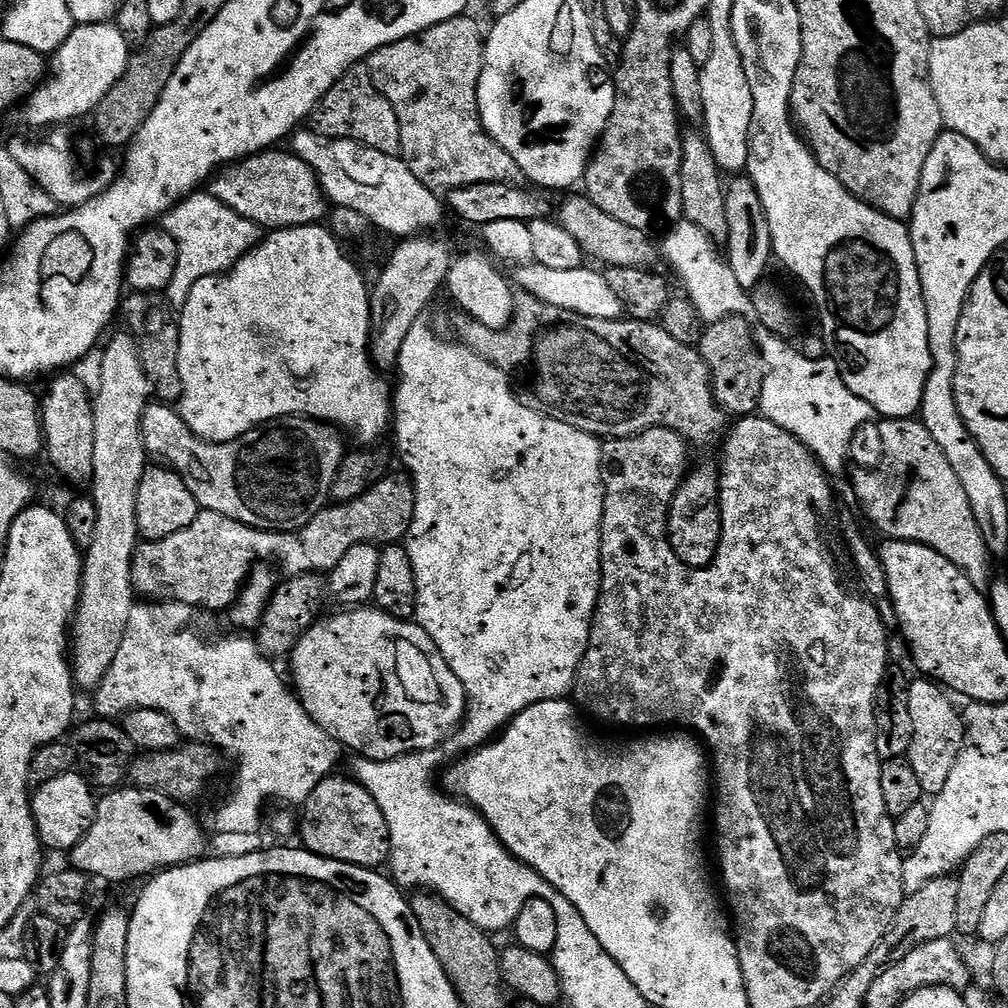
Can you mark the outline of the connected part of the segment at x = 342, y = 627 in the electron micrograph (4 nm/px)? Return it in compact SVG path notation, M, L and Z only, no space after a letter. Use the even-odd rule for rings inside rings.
M352 606L347 610L340 610L337 616L332 616L329 620L324 619L317 619L312 627L301 634L300 639L292 647L290 663L292 663L293 681L291 680L291 683L306 714L310 714L310 718L314 718L314 722L318 722L318 726L322 726L322 730L326 730L326 734L333 736L347 751L349 748L350 751L357 752L355 754L357 757L365 760L393 760L411 752L428 752L432 748L441 747L459 728L460 721L468 710L468 696L464 693L462 682L458 682L454 670L450 670L446 658L442 658L438 646L434 646L434 638L430 638L430 634L426 634L426 630L422 630L419 624L412 620L394 618L375 606Z

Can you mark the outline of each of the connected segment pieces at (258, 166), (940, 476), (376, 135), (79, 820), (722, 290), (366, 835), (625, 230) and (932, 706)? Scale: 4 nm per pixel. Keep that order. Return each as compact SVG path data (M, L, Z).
M280 151L259 152L256 156L248 156L242 161L219 169L210 184L212 195L218 198L218 202L230 206L230 210L242 214L242 218L260 225L264 230L297 228L323 221L329 215L330 204L320 189L320 183L314 170L310 170L310 166L306 166L306 162L302 162L302 158L298 158L295 152Z
M884 418L879 423L884 461L881 462L880 468L860 468L852 476L852 492L860 499L861 510L868 515L869 522L881 532L881 537L930 546L930 550L938 550L938 554L942 554L946 562L954 562L954 566L958 566L958 570L962 570L962 574L970 578L973 586L981 590L987 589L994 576L994 558L982 542L974 510L970 510L970 502L966 499L966 490L962 490L962 482L958 482L950 462L946 462L946 454L942 454L938 442L930 438L930 430L926 430L926 426L919 419Z
M367 63L355 64L330 90L320 99L318 107L310 117L311 131L317 132L329 140L349 140L358 142L370 150L382 150L382 154L400 156L402 146L402 130L398 126L398 114L394 114L394 106L386 102L372 81Z
M69 770L50 779L45 785L37 787L31 793L32 817L36 827L36 836L45 849L53 848L56 852L71 853L78 842L90 830L96 813L97 793L91 784L80 775L79 771Z
M681 222L667 229L668 237L662 244L662 256L668 259L670 267L676 271L678 279L684 283L683 291L690 302L698 310L700 319L706 324L720 321L722 318L733 314L743 313L746 308L746 296L736 284L734 270L730 270L727 259L722 255L717 245L709 239L698 226L687 222Z
M333 774L326 777L306 798L298 812L298 839L307 851L327 860L353 864L359 868L379 869L392 855L390 830L378 802L355 778Z
M568 194L561 204L558 204L558 222L582 246L585 257L601 260L608 268L621 268L630 266L631 268L648 268L658 260L658 248L651 244L649 233L634 230L634 226L626 226L626 222L618 222L618 218L610 218L594 202L590 202L583 194Z
M916 678L908 685L914 734L906 758L910 766L914 766L914 774L918 774L918 783L928 798L934 798L942 786L946 786L946 778L950 778L950 770L954 770L954 762L964 745L964 718L961 709L956 709L951 699L953 697L931 678Z

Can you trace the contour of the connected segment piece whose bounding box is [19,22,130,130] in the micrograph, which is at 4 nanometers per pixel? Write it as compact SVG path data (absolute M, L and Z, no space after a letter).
M115 23L81 24L76 26L50 60L50 71L28 93L19 109L20 116L32 128L51 129L67 125L67 120L95 113L100 100L122 78L128 65L130 45L122 38Z

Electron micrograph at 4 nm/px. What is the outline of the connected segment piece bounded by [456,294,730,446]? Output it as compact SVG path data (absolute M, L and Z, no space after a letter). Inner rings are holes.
M527 294L517 295L515 299L512 321L505 328L482 326L482 322L460 314L457 315L456 332L463 344L473 348L486 362L520 379L518 395L535 412L554 418L558 424L569 424L591 436L609 440L636 436L651 428L665 428L676 432L689 445L696 446L712 444L716 439L717 443L729 427L729 417L716 403L712 376L699 351L670 338L659 323L631 318L586 318L566 310L548 308L546 302L538 302L538 298Z

